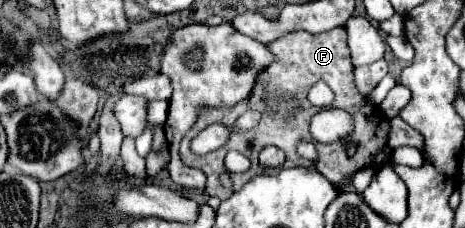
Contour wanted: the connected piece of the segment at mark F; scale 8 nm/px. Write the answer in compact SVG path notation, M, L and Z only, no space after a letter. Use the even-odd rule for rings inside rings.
M343 27L331 29L331 31L321 33L321 35L311 35L311 33L305 33L305 31L289 33L289 35L281 37L281 39L277 39L277 41L269 43L269 49L275 55L275 63L257 77L257 85L255 85L251 97L247 101L231 107L231 109L211 109L211 111L203 111L201 117L199 117L199 121L195 123L195 127L181 141L181 157L183 157L183 163L189 165L189 167L199 167L201 171L205 171L205 175L207 175L207 189L205 191L209 195L219 197L219 199L227 199L231 193L239 191L253 177L255 163L257 163L257 155L267 145L275 145L281 151L285 151L285 155L287 155L285 167L313 167L319 173L323 173L335 187L339 187L341 181L351 179L359 169L371 165L373 159L375 159L375 155L379 151L383 151L383 147L387 145L387 139L389 139L389 119L385 117L385 113L379 111L377 105L373 105L355 87L355 81L353 81L353 63L351 63L351 53L349 53L349 47L347 47L347 33L345 33ZM317 81L325 81L335 91L335 99L331 103L331 109L343 109L343 111L347 111L353 117L355 141L361 143L361 147L357 147L357 161L351 161L345 155L345 149L343 149L341 141L335 141L335 143L319 143L319 141L315 141L311 137L311 133L309 133L311 117L315 113L319 113L321 109L309 103L307 91ZM245 109L257 109L261 113L261 121L259 121L259 127L257 127L257 133L259 135L257 135L257 141L253 141L251 147L247 147L247 139L243 139L243 141L241 139L231 139L225 147L221 147L217 151L211 151L207 155L193 155L193 151L189 147L191 147L191 139L199 131L203 131L205 127L209 127L211 123L225 123L225 125L231 123L233 125L235 119ZM301 141L309 141L309 143L313 143L317 147L317 151L319 151L319 161L317 163L307 161L307 159L303 159L303 157L297 155L297 145ZM231 149L235 149L235 151L243 153L245 157L249 157L251 163L253 163L253 167L247 173L233 173L233 183L235 185L229 191L229 189L223 189L219 185L217 175L221 171L225 171L223 159L225 159L227 151L231 151Z

